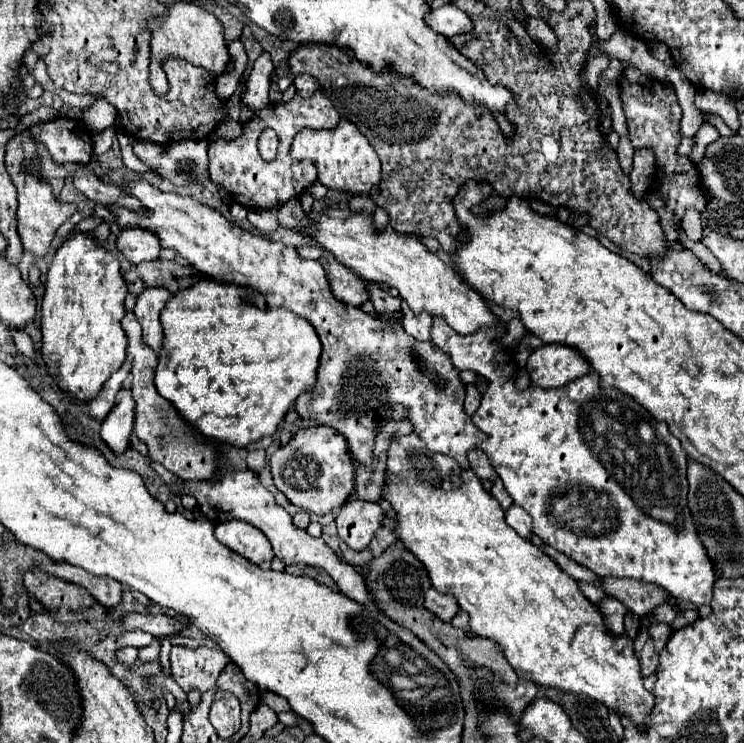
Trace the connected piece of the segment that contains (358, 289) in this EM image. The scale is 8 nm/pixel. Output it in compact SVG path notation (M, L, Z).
M306 245L306 247L298 247L298 253L306 259L316 259L322 263L330 289L338 301L354 307L362 307L366 301L370 301L366 283L360 277L356 277L350 269L336 263L336 259L326 249L318 245Z

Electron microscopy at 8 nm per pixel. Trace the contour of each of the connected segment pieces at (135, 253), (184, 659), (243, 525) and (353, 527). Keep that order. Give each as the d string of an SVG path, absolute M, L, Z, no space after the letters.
M124 229L118 235L116 247L118 247L118 251L124 253L124 257L130 263L154 261L160 255L158 237L150 231L142 231L142 229Z
M172 645L170 651L170 669L176 683L184 689L200 689L210 691L216 687L216 679L220 671L230 663L230 657L220 649L198 647L188 649L182 645Z
M226 521L216 525L216 539L224 543L234 553L246 557L250 563L260 565L262 561L272 561L272 545L266 535L246 521Z
M348 499L338 515L336 515L336 525L338 525L338 535L340 539L350 547L350 549L366 549L370 539L380 527L382 521L382 507L378 503L368 503L362 499Z

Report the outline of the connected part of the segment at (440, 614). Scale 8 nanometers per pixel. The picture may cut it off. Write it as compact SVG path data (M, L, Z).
M432 587L424 595L424 603L426 603L428 611L434 611L434 615L446 623L450 623L454 619L454 615L458 613L456 599L450 593L438 593Z

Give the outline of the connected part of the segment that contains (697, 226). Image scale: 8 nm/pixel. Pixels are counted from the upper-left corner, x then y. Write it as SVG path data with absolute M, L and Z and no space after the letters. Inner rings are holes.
M686 211L686 215L682 217L682 227L684 227L684 233L688 235L688 239L692 241L700 241L702 237L702 223L700 223L700 211Z

